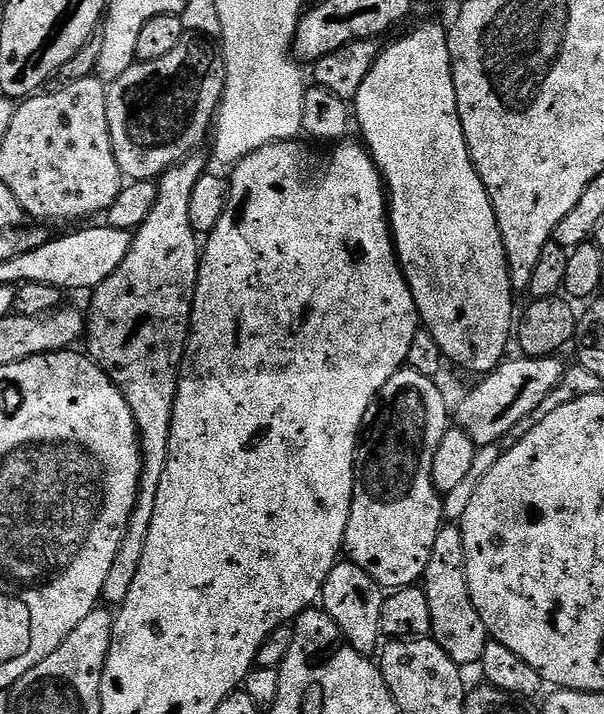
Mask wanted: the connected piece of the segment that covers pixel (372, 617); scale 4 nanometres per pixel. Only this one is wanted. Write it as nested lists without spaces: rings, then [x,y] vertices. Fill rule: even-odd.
[[[337,562],[326,578],[323,590],[320,591],[320,600],[322,610],[336,623],[346,643],[354,650],[372,654],[377,651],[382,640],[380,623],[385,595],[385,589],[376,584],[374,578],[366,574],[366,570],[351,562]]]

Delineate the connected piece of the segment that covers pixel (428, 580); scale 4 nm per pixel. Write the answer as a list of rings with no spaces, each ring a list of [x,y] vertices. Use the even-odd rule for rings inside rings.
[[[441,527],[438,538],[434,538],[434,550],[430,562],[424,571],[422,587],[430,602],[430,622],[432,623],[431,639],[436,641],[454,663],[461,666],[479,665],[490,637],[486,622],[478,614],[470,598],[468,579],[464,573],[464,547],[459,527]]]

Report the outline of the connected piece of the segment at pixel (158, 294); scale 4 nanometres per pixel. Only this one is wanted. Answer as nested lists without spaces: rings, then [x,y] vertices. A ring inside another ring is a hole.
[[[193,154],[159,177],[154,210],[150,210],[150,214],[146,214],[146,222],[135,229],[126,262],[122,262],[122,266],[118,266],[118,270],[114,270],[106,282],[94,289],[91,293],[92,305],[86,308],[87,355],[110,377],[122,398],[126,398],[126,406],[130,408],[130,414],[134,414],[136,431],[140,437],[140,488],[136,491],[136,505],[130,514],[122,546],[118,546],[118,554],[114,554],[114,566],[110,566],[110,574],[102,585],[102,600],[108,606],[124,604],[126,594],[130,594],[134,574],[138,574],[138,562],[142,562],[142,550],[146,550],[146,534],[150,534],[158,486],[166,470],[176,383],[180,380],[180,361],[184,358],[184,349],[188,347],[188,329],[192,326],[192,303],[202,251],[198,233],[190,226],[190,194],[194,194],[194,186],[198,186],[198,178],[205,175],[205,172],[203,158],[200,154]]]

